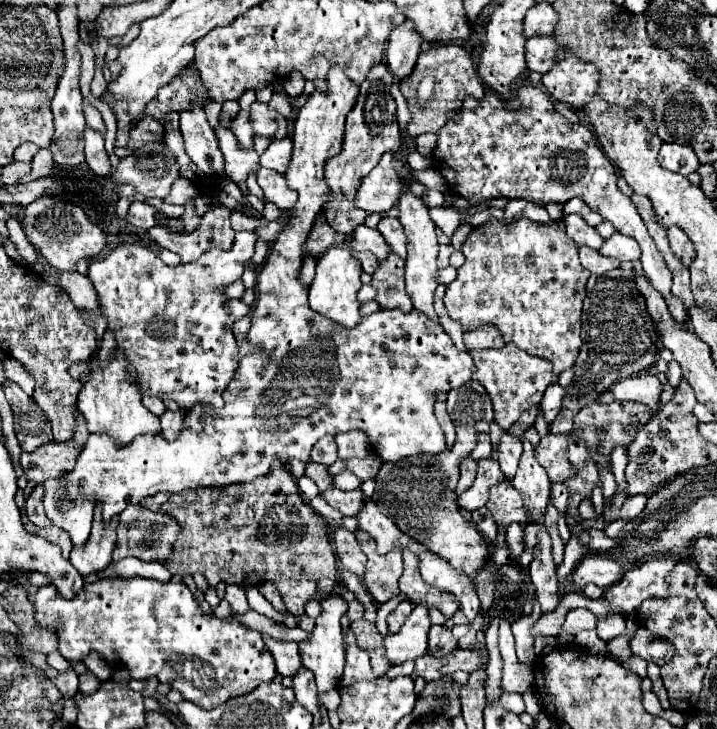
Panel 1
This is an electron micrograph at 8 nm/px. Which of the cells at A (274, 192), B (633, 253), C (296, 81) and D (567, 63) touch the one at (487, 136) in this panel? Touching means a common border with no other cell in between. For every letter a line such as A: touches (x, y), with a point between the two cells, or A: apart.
A: apart
B: touches (633, 239)
C: apart
D: touches (551, 98)

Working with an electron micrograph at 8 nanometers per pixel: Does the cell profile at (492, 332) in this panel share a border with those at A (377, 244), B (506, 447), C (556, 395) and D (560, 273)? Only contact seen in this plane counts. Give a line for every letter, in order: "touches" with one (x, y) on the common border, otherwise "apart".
A: apart
B: apart
C: apart
D: touches (493, 325)

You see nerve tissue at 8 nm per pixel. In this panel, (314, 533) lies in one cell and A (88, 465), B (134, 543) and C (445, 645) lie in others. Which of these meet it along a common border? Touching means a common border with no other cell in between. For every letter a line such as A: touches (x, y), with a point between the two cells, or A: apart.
A: touches (215, 486)
B: touches (177, 523)
C: apart

